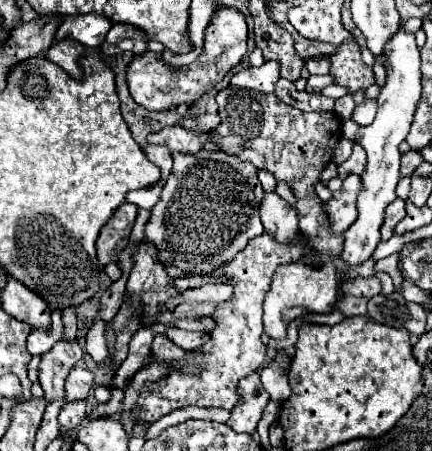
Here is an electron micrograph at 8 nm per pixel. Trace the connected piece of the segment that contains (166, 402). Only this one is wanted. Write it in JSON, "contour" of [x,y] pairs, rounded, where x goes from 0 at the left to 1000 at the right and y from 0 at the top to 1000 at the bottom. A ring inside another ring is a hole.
{"contour":[[[609,517],[572,539],[572,548],[516,596],[498,601],[498,614],[525,610],[535,614],[535,632],[544,636],[544,650],[530,667],[512,672],[493,698],[502,712],[498,734],[488,738],[488,756],[479,756],[470,769],[456,774],[451,792],[424,792],[419,800],[396,805],[396,827],[387,840],[359,845],[359,849],[336,849],[326,863],[326,880],[317,885],[313,898],[331,902],[331,933],[363,933],[368,925],[433,902],[433,898],[456,898],[456,902],[516,902],[516,907],[539,907],[553,889],[553,845],[572,836],[576,827],[595,823],[604,805],[618,792],[618,769],[604,761],[604,738],[609,738],[609,659],[618,641],[627,636],[627,614],[641,592],[660,583],[692,579],[692,570],[706,557],[706,530],[697,530],[683,548],[646,543],[627,521]],[[433,805],[456,805],[470,809],[465,831],[419,831],[410,827],[410,814],[433,809]]]}

